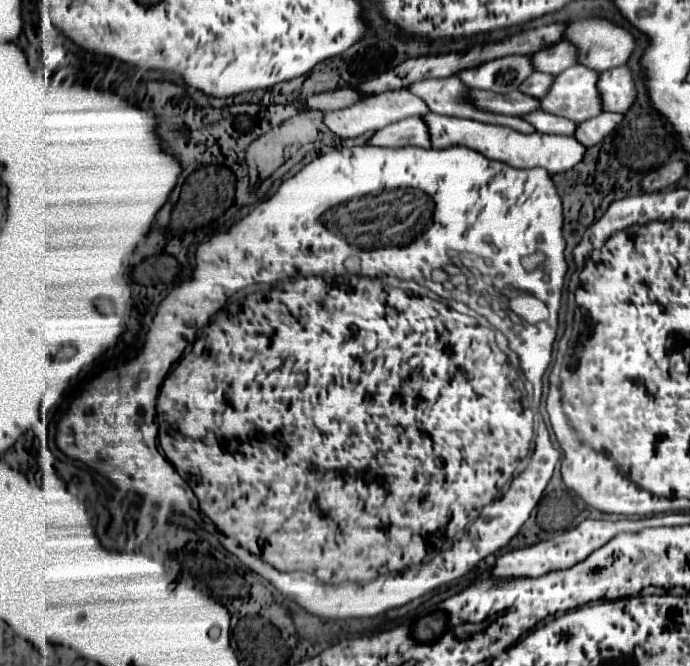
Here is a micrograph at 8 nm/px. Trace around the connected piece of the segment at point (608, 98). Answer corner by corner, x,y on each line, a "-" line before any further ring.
617,67
601,73
601,95
605,111
627,113
637,99
637,85
629,67

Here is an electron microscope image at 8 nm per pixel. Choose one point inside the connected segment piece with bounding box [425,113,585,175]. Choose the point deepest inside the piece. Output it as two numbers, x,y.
557,153

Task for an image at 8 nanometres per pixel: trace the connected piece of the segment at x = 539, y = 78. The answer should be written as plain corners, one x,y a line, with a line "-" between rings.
535,71
533,77
529,77
529,79
523,81
521,91
523,91
523,93
529,93
529,95
533,95
533,97
545,97
545,95
549,93
553,81
555,81
555,75
541,73
541,71
537,73
537,71

